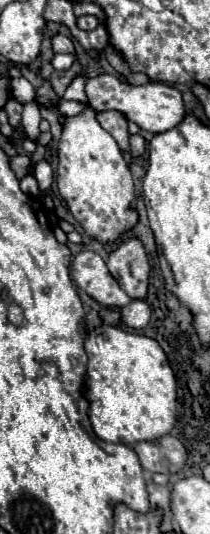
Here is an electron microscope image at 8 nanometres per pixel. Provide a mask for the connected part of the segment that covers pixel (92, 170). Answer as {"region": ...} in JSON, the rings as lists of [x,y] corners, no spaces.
{"region":[[[77,73],[69,83],[63,99],[83,103],[83,113],[63,119],[63,133],[59,141],[59,165],[57,165],[57,187],[65,199],[71,215],[79,221],[85,233],[101,243],[115,241],[123,231],[137,223],[137,213],[129,207],[135,199],[133,179],[127,161],[121,155],[117,141],[99,125],[97,109],[89,105],[85,93],[87,75]]]}

